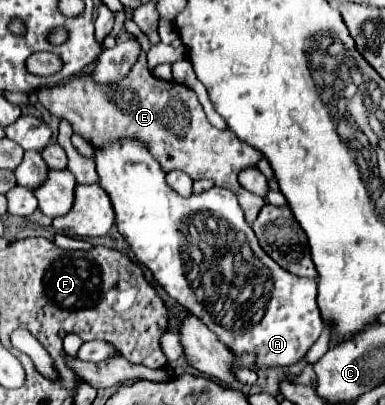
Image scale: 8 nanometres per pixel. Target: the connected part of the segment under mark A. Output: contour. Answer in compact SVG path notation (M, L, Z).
M125 139L125 141L113 141L109 143L107 147L101 147L101 149L95 149L95 165L97 165L97 173L99 173L99 185L107 191L111 203L113 203L113 209L115 209L115 223L117 223L117 229L119 233L125 237L125 241L129 243L131 251L135 253L135 257L139 259L139 263L143 267L147 267L155 281L169 293L169 297L173 297L177 303L181 303L187 311L191 311L193 315L197 315L215 335L217 339L227 345L229 351L235 351L235 355L245 355L245 353L253 353L257 357L255 361L255 367L269 367L269 369L275 369L275 367L291 367L291 365L297 365L305 355L307 351L311 349L311 345L317 341L317 337L321 335L323 331L323 321L321 321L321 313L317 309L317 303L315 303L315 297L317 297L317 283L315 279L307 279L307 277L297 277L289 271L285 271L283 267L279 267L257 243L257 237L253 233L253 229L247 225L247 221L243 219L243 211L237 203L237 197L229 191L229 189L221 189L221 187L211 187L209 191L201 193L201 195L191 195L187 199L179 197L175 191L169 189L169 185L165 183L165 173L163 169L159 167L159 163L155 159L151 159L151 153L147 151L147 147L135 139Z

